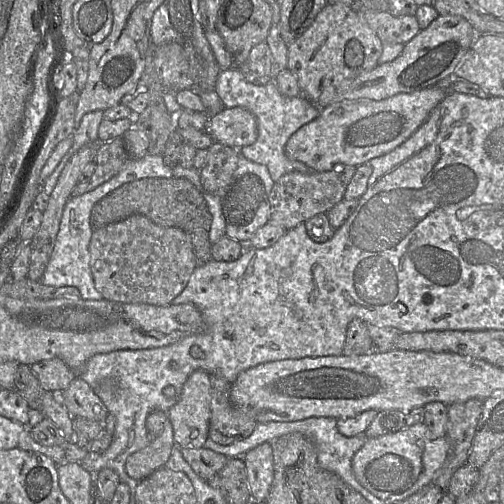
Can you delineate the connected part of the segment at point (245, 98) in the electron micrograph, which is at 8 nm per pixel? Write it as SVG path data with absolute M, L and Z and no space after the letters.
M236 68L220 71L214 91L219 95L225 108L240 107L251 112L256 118L257 139L252 145L239 149L242 156L252 162L266 166L273 181L279 180L282 175L289 172L314 172L305 164L289 159L285 154L285 145L300 127L319 116L321 111L319 107L303 96L286 97L282 95L274 81L261 86L251 84Z

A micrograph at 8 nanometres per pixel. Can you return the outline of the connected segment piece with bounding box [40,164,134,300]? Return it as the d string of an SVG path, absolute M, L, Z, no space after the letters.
M124 164L122 169L107 182L101 184L92 191L69 198L63 210L53 252L50 256L45 272L40 279L40 282L42 284L51 287L76 287L80 292L81 298L84 300L103 299L102 294L99 293L95 288L93 276L89 265L89 243L94 230L91 228L90 225L90 211L88 211L87 214L86 208L88 208L87 206L92 206L92 203L95 203L99 198L106 195L104 194L105 190L111 188L115 184L122 183L123 179L125 179L133 172L134 167L126 167L126 164Z

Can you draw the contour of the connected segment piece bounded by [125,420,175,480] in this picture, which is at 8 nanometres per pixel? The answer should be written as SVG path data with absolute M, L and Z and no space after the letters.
M165 422L160 435L153 439L148 446L131 454L125 464L127 474L136 480L141 480L155 470L164 467L174 447L172 425Z

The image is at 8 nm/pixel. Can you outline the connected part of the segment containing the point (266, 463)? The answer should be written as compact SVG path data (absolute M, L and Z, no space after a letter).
M263 443L248 451L242 458L246 466L251 499L264 503L274 478L272 447L270 443Z

